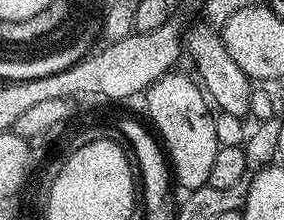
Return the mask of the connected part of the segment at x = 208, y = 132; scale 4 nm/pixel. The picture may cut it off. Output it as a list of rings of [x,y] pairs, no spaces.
[[[180,70],[166,73],[146,89],[142,101],[148,107],[148,116],[153,124],[151,127],[166,153],[175,183],[180,183],[184,190],[195,190],[207,184],[220,143],[218,134],[214,134],[213,109],[201,85],[189,76],[183,76]]]

